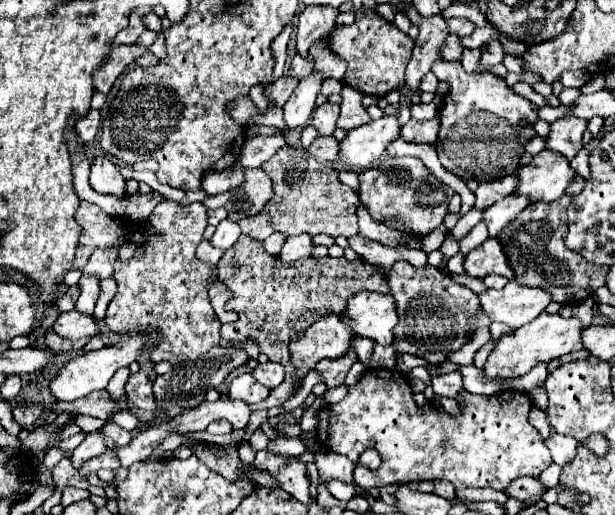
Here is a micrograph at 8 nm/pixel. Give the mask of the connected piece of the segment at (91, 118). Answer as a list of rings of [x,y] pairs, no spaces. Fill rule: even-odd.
[[[90,110],[82,120],[78,120],[78,136],[82,142],[94,142],[100,126],[100,110]]]

